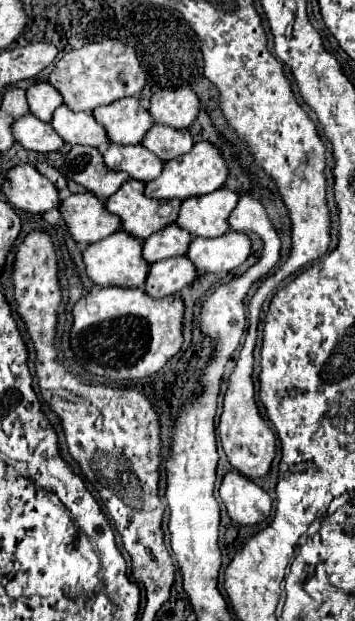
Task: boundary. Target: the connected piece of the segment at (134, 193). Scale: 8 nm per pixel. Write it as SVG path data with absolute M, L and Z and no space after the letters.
M127 180L109 200L105 202L105 208L119 216L121 230L131 234L133 238L145 240L153 232L173 224L179 216L179 200L173 200L173 210L167 216L161 216L163 202L147 198L143 194L143 182L139 180Z

